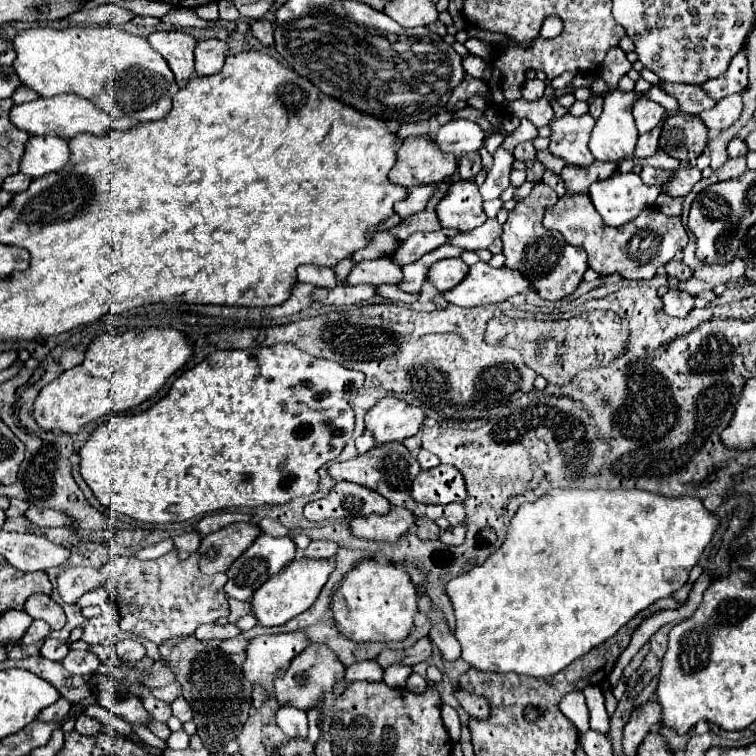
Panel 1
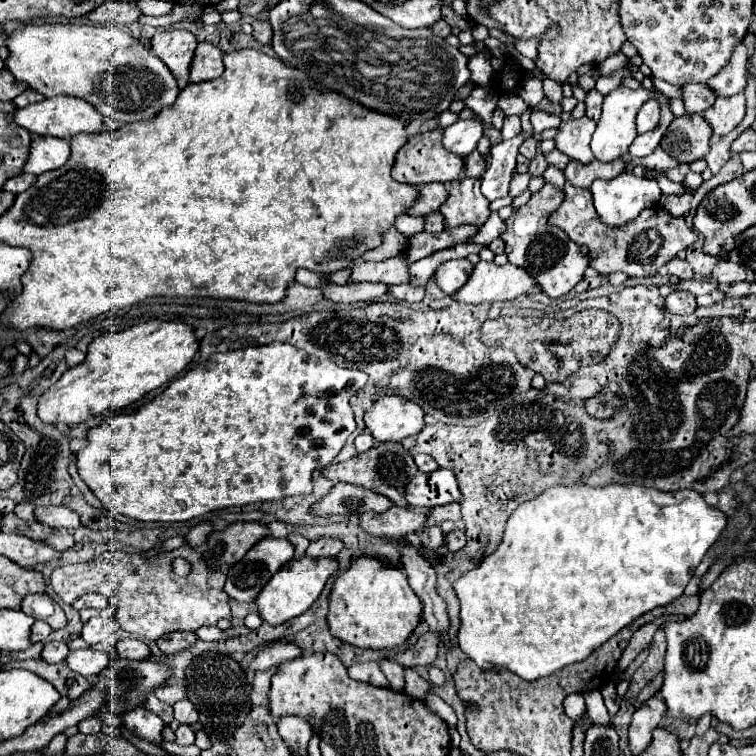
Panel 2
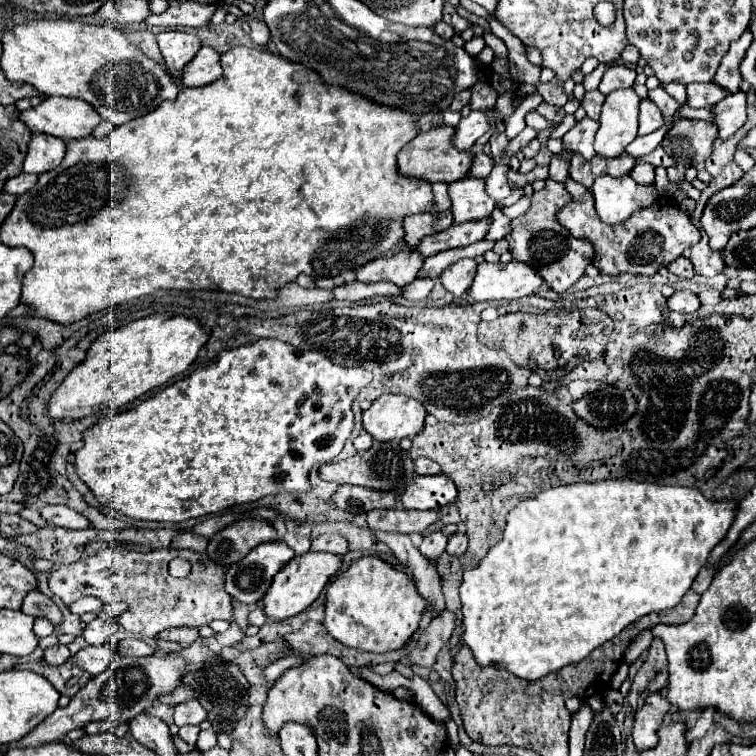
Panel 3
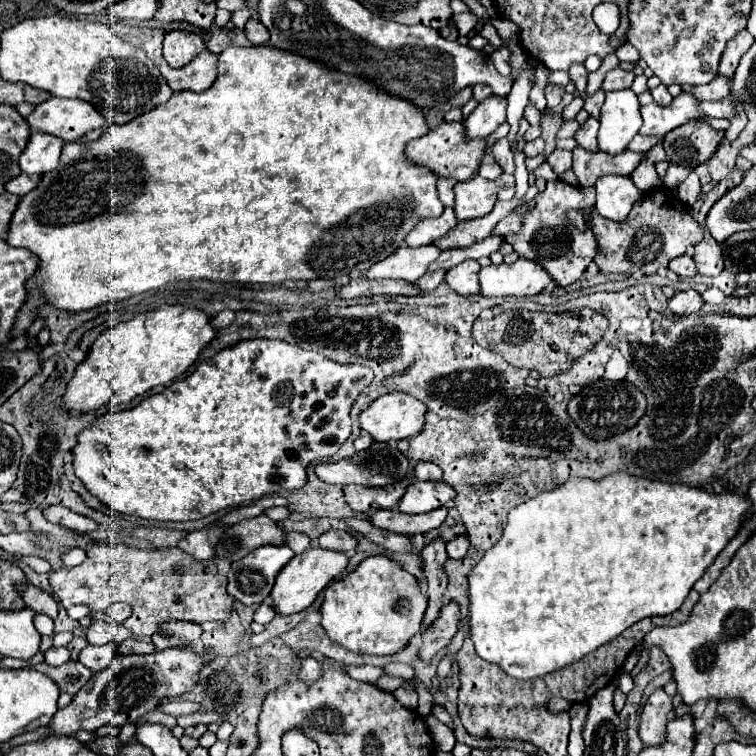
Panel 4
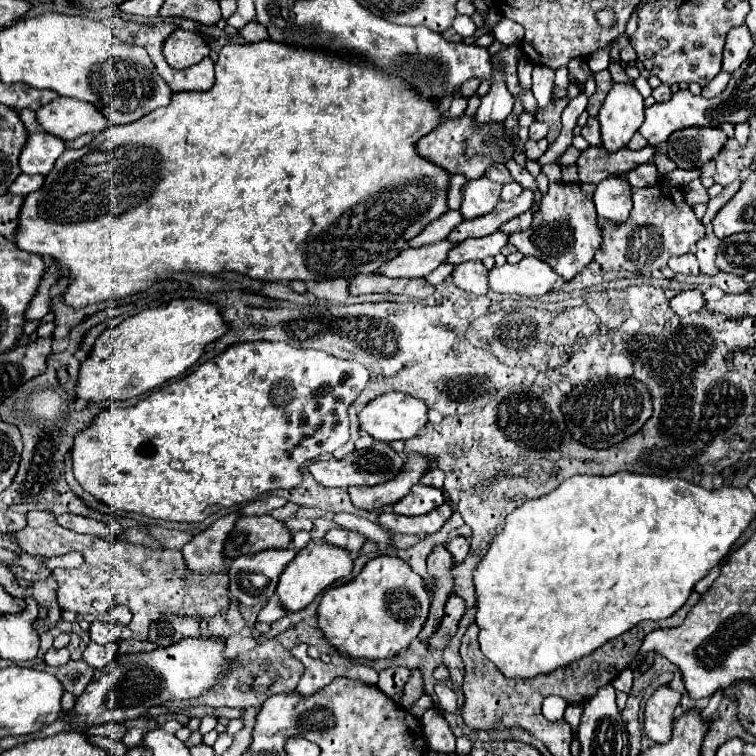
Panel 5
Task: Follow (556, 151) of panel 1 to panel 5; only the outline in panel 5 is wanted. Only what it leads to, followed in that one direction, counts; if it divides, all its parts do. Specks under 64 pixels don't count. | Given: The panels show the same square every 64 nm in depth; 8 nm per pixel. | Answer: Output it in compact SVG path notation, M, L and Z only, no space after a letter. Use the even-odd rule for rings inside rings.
M588 118L586 126L582 128L580 134L590 146L600 146L600 124L596 118Z

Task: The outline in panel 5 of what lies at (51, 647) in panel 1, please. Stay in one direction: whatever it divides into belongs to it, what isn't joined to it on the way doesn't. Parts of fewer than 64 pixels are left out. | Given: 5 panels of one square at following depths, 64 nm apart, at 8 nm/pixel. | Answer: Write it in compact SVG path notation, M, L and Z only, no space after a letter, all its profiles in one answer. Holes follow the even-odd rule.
M50 648L50 650L44 654L44 660L46 660L46 664L50 664L50 666L62 666L62 664L66 664L66 662L70 660L70 652L68 652L68 648L60 648L60 650Z

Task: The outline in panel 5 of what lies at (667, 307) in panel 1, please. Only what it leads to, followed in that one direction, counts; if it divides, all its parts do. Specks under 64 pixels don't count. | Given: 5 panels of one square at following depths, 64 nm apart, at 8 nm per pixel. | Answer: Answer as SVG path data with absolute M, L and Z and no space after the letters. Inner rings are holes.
M686 290L676 294L670 300L670 308L678 314L678 316L688 316L692 312L698 312L704 308L704 296L700 290Z

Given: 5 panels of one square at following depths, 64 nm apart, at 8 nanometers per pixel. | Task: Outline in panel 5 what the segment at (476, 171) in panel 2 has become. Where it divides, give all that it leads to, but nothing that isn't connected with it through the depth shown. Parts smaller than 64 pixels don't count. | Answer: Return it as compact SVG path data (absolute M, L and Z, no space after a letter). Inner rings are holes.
M492 164L490 170L486 170L486 178L494 180L494 182L502 182L502 184L512 182L512 176L504 164Z

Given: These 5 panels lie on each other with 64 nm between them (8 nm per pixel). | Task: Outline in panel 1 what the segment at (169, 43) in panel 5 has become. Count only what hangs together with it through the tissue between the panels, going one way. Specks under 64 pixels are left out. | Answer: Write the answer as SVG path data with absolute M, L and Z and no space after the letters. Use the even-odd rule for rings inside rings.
M158 30L148 36L148 42L156 52L160 52L166 58L170 70L176 76L178 86L184 88L188 84L188 80L196 74L194 72L196 40L190 34L186 34L184 30L172 30L172 32Z

